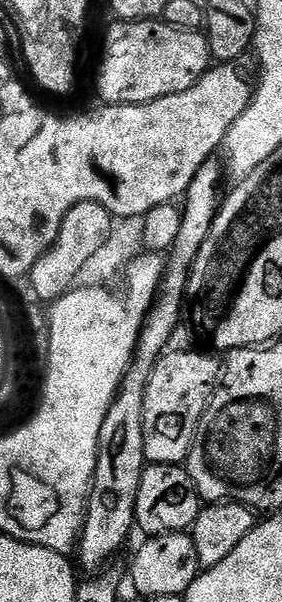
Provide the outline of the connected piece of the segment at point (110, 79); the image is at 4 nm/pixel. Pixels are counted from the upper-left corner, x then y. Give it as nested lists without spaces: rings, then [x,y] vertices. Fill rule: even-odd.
[[[163,19],[155,20],[122,20],[108,28],[104,36],[104,57],[100,60],[100,73],[96,76],[96,92],[105,105],[114,104],[152,104],[158,98],[166,98],[170,94],[182,94],[182,90],[190,90],[213,67],[212,51],[208,45],[208,37],[203,31],[182,30],[164,23]]]

